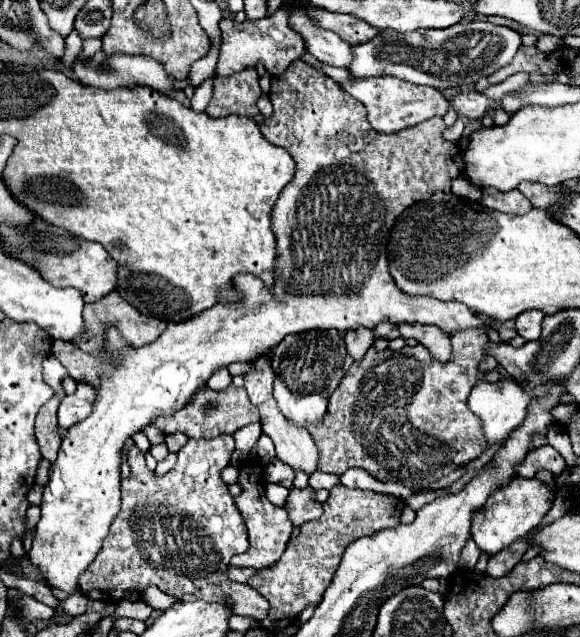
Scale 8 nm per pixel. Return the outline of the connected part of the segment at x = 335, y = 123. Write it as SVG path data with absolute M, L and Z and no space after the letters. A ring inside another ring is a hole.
M293 60L281 76L271 78L269 98L273 104L273 116L263 122L261 134L265 140L285 148L297 164L293 180L281 190L273 208L273 230L279 250L275 290L269 292L261 280L251 274L239 274L235 278L235 286L243 294L241 302L229 306L217 302L213 308L189 318L187 322L169 324L157 340L141 348L129 346L115 326L105 326L105 344L99 356L83 352L73 342L53 340L53 356L63 362L69 376L77 382L93 384L99 394L93 412L83 422L77 422L67 430L59 448L59 458L51 464L49 484L43 490L43 502L39 506L41 518L35 526L33 546L29 552L29 558L39 568L41 576L59 590L77 590L79 574L93 562L113 518L119 512L119 468L125 442L151 424L153 418L181 410L193 398L193 394L207 384L215 370L229 368L233 362L255 362L255 358L265 356L287 334L307 330L335 328L345 334L357 326L375 328L385 320L397 326L401 322L431 324L445 334L469 328L491 328L461 302L439 302L429 296L409 296L399 292L387 268L385 246L395 218L411 204L429 200L439 190L449 192L451 180L463 172L459 146L443 138L443 118L431 118L417 128L410 127L391 136L377 134L367 122L365 106L361 106L361 102L357 102L353 96L345 94L341 84L337 84L333 78L325 76L319 68L303 60ZM107 356L119 358L121 364L109 364Z

